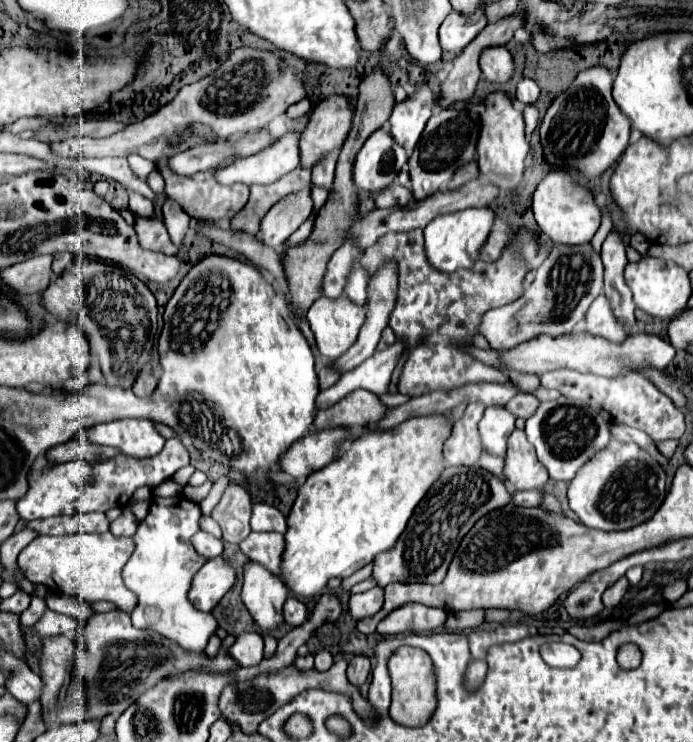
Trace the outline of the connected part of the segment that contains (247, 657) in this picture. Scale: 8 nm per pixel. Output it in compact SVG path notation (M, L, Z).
M243 632L235 638L235 644L229 648L229 654L241 666L255 666L263 660L263 638L259 632Z

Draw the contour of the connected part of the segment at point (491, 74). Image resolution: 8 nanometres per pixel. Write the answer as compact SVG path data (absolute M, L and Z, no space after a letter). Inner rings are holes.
M489 46L479 56L479 68L485 76L485 80L493 84L505 84L515 72L513 58L505 46Z

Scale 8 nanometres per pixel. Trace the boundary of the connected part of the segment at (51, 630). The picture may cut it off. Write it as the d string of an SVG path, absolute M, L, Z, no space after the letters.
M45 610L43 616L37 620L37 624L33 628L41 636L59 636L59 634L65 634L67 638L75 640L77 638L79 622L75 618L65 616L65 614L57 614L53 610Z

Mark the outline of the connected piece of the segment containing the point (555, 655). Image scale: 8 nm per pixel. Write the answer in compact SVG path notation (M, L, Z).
M549 642L541 646L541 658L549 664L549 666L559 666L559 668L569 668L573 664L577 664L579 660L579 650L563 644L563 642Z

